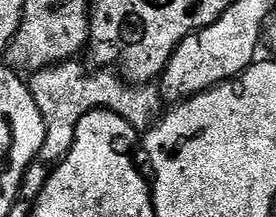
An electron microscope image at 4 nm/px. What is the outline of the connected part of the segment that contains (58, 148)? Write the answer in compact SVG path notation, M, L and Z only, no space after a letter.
M76 60L62 62L58 66L47 66L44 70L35 71L30 78L30 87L33 98L37 101L38 108L45 118L46 136L45 143L42 144L39 157L51 164L59 163L61 158L67 156L70 148L74 144L74 136L82 116L86 116L92 110L114 110L118 116L125 118L129 124L137 130L144 132L153 125L154 120L159 119L162 114L162 95L159 85L156 84L129 84L119 73L109 72L100 68L97 74L87 74Z

